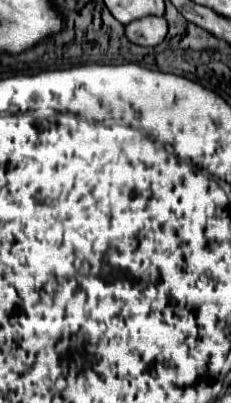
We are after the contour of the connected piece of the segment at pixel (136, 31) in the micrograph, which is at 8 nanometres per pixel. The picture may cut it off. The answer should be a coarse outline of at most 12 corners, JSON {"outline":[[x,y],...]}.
{"outline":[[139,18],[125,26],[137,46],[157,46],[167,34],[167,20]]}

